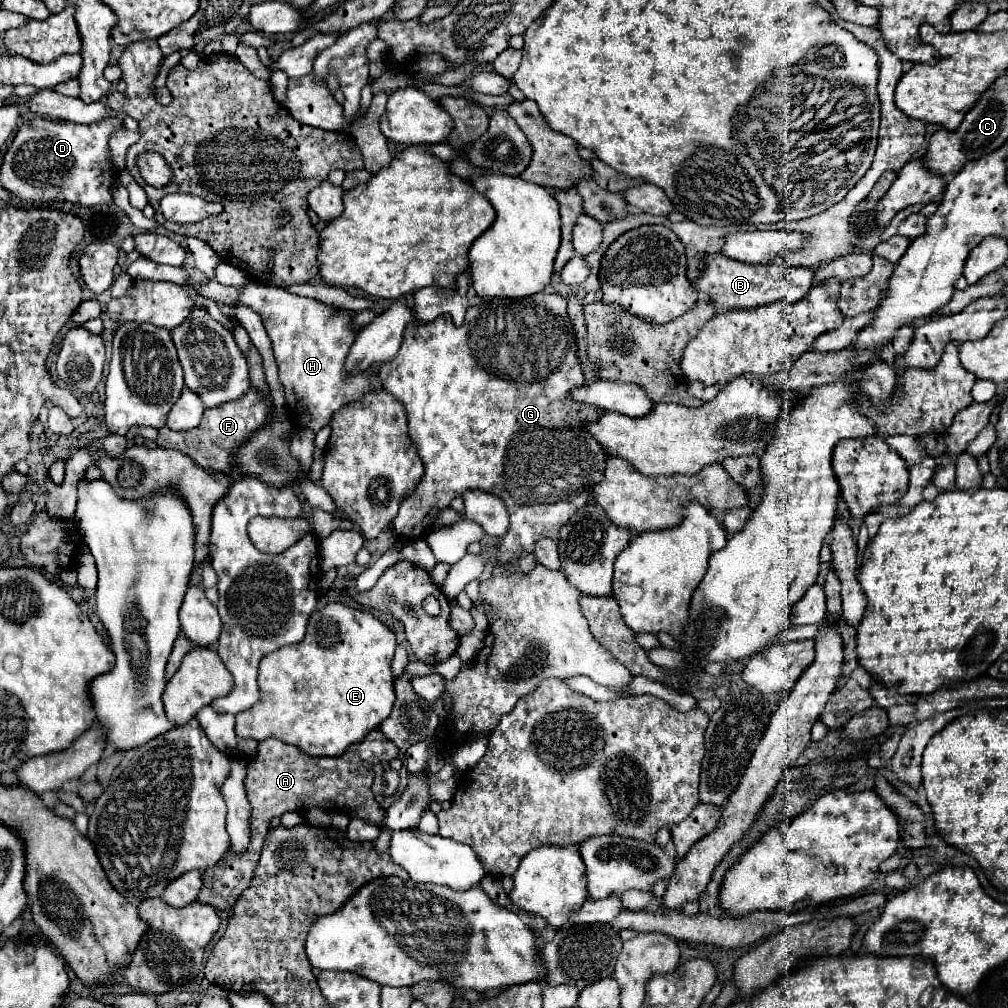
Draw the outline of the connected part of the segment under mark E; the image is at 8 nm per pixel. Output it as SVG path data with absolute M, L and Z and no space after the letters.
M330 603L324 609L314 611L302 643L282 647L262 659L258 675L262 697L254 707L236 715L236 735L256 741L274 737L296 745L312 757L342 755L352 743L360 743L370 731L378 729L392 711L396 699L392 675L394 649L394 633L370 613L350 609L342 603Z

